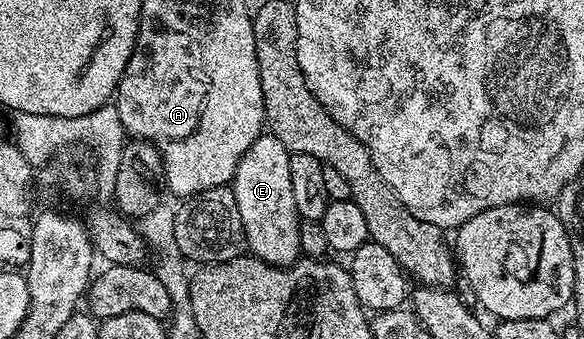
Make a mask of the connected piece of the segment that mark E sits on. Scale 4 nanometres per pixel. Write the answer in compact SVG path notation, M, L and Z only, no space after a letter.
M263 132L251 144L251 148L243 152L231 183L233 195L239 204L239 216L243 220L248 249L256 257L279 267L290 266L303 254L303 222L291 192L289 155L289 150L274 134Z

